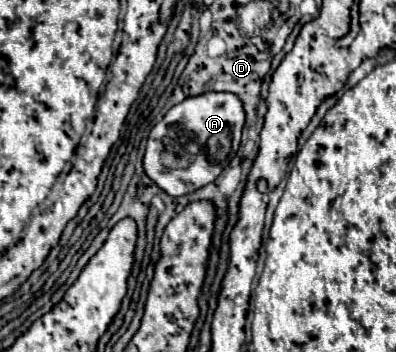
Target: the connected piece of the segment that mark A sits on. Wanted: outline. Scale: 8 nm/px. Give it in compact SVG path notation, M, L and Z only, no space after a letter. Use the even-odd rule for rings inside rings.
M206 92L200 96L186 98L184 102L172 106L166 112L166 116L150 130L146 152L144 152L144 170L158 188L172 192L172 196L174 196L174 190L180 192L180 188L174 186L176 182L194 182L192 190L202 188L206 182L214 182L218 178L220 166L224 166L224 162L230 164L232 144L234 144L234 154L236 154L236 150L240 146L242 128L244 128L244 108L242 108L242 102L238 100L238 96L234 96L230 92ZM170 160L188 160L188 168L172 168Z

